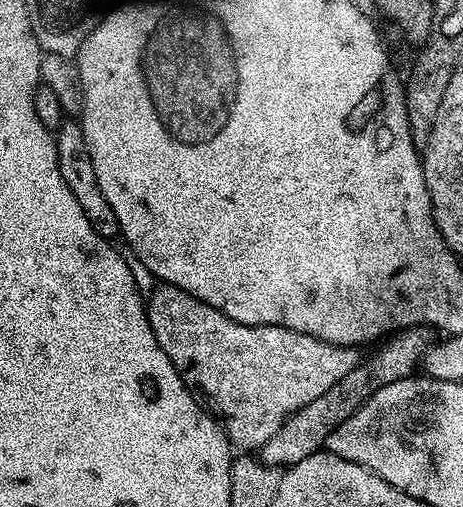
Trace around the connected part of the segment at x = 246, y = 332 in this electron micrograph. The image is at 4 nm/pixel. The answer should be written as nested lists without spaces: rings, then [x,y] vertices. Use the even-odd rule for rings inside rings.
[[[159,282],[149,292],[145,304],[146,316],[152,325],[152,333],[156,333],[156,341],[160,341],[160,349],[168,353],[168,361],[172,361],[195,399],[221,423],[231,444],[235,448],[242,447],[238,449],[263,447],[268,437],[272,437],[272,433],[276,433],[292,413],[328,393],[328,389],[332,389],[340,377],[352,373],[360,361],[360,351],[356,347],[332,345],[308,333],[296,333],[283,327],[244,325],[240,321],[232,321],[232,317],[212,309],[212,305],[184,293],[184,289],[171,283]]]

